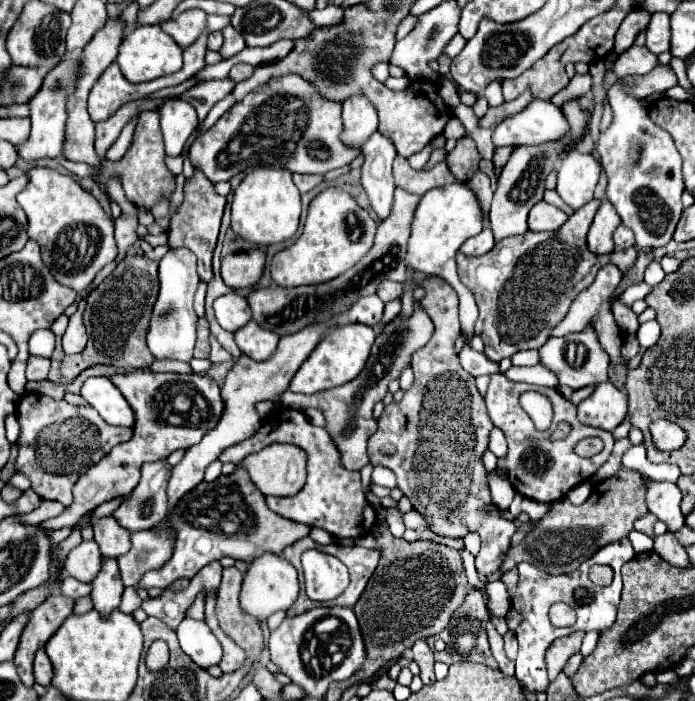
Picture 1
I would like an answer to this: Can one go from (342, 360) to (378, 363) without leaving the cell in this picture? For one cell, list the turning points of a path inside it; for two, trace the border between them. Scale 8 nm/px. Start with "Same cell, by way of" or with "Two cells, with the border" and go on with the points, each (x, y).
Two cells, with the border (289, 388), (293, 393), (313, 394), (333, 387), (339, 387), (339, 385), (352, 381), (365, 368), (371, 347), (376, 339), (377, 331)

